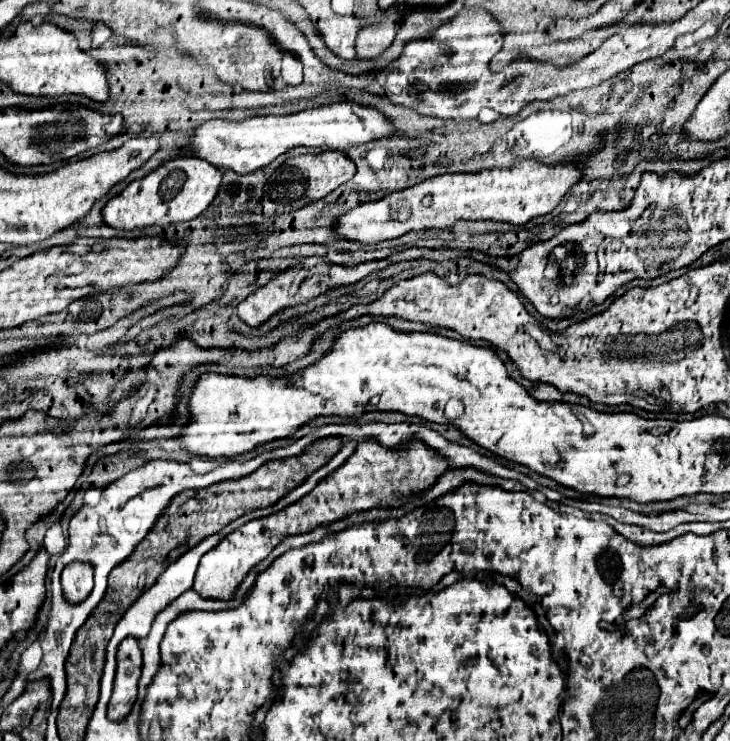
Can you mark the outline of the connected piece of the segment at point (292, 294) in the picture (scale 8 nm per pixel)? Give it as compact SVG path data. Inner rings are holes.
M404 249L404 251L398 251L394 255L390 255L388 259L382 259L382 261L368 261L368 263L362 263L362 265L356 265L356 267L340 267L340 265L326 265L326 263L320 263L316 267L306 267L306 265L298 265L298 267L292 267L288 271L282 271L278 273L266 287L258 289L252 297L244 299L236 313L238 317L250 325L250 327L260 327L262 323L266 323L272 315L284 311L286 307L294 307L294 305L302 305L314 297L320 297L324 295L326 291L330 289L336 289L336 287L342 287L342 285L352 285L352 283L358 283L360 279L364 279L366 275L374 273L374 271L380 271L380 269L386 269L390 263L398 263L402 261L402 253L404 253L404 261L410 261L410 259L420 259L420 257L428 257L430 261L446 261L446 259L458 259L458 257L472 257L472 251L458 251L458 249L428 249L428 255L424 251L418 251L418 249Z

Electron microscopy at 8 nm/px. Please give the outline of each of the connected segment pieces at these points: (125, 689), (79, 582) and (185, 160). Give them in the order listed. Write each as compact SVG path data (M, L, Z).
M128 637L118 649L118 669L112 699L108 703L110 721L124 721L138 697L138 679L142 673L142 651L138 641Z
M72 561L62 571L62 587L68 597L68 601L84 601L88 593L92 591L94 577L92 577L92 565L82 561Z
M178 157L162 163L156 171L144 179L132 181L122 193L112 197L102 207L102 219L108 227L114 229L142 229L150 225L172 225L196 219L214 199L222 181L222 171L208 161L198 157Z

